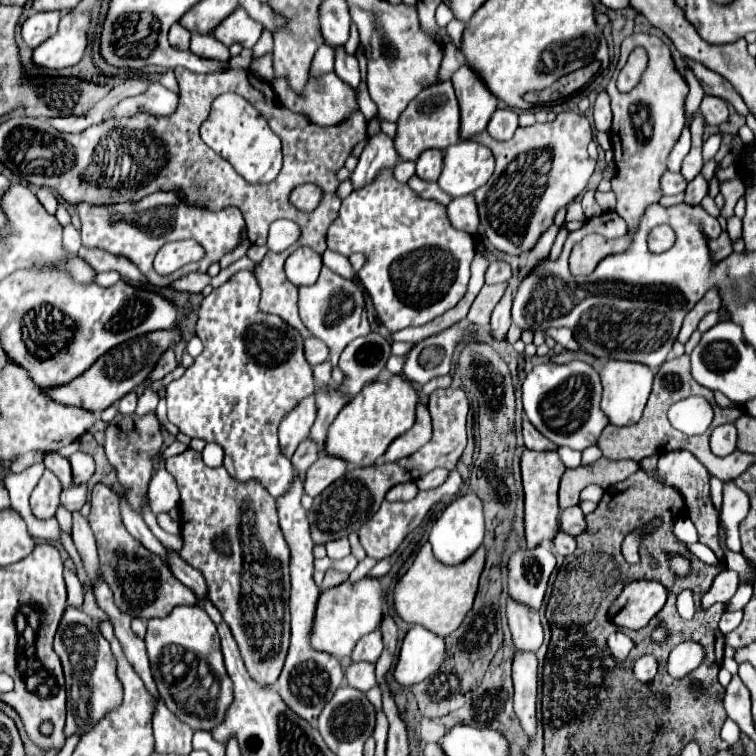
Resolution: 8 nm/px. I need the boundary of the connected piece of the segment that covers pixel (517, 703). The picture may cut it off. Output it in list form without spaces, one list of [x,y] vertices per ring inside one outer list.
[[[515,653],[513,659],[513,709],[519,715],[523,731],[529,739],[537,733],[537,657],[535,653]]]

